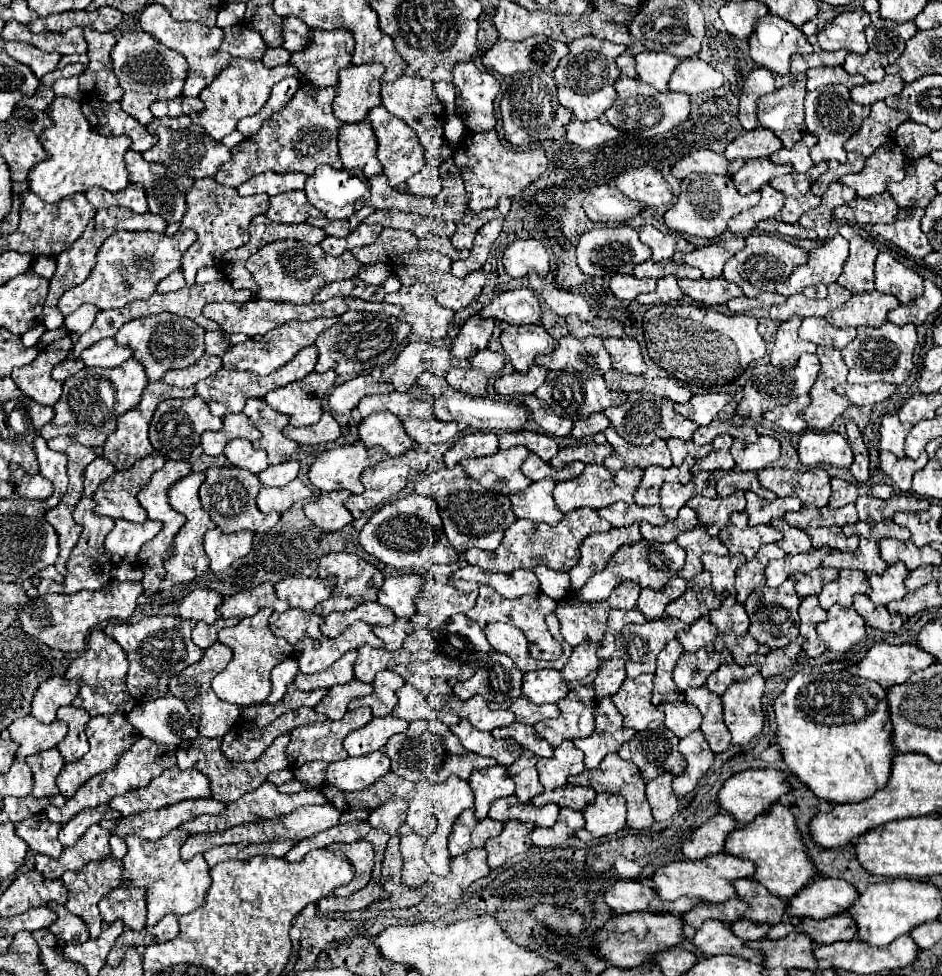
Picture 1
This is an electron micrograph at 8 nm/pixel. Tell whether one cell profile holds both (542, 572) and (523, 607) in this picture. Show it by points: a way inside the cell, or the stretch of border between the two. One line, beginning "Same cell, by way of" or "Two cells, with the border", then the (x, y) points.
Two cells, with the border (539, 592), (541, 592), (543, 595), (548, 595), (551, 599), (554, 599), (558, 602)

